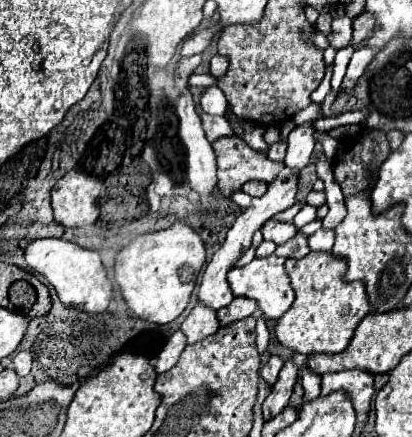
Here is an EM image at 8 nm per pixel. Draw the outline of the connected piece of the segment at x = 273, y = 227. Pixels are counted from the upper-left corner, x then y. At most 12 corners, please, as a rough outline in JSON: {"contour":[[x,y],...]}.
{"contour":[[266,221],[264,239],[276,245],[298,233],[292,223]]}

